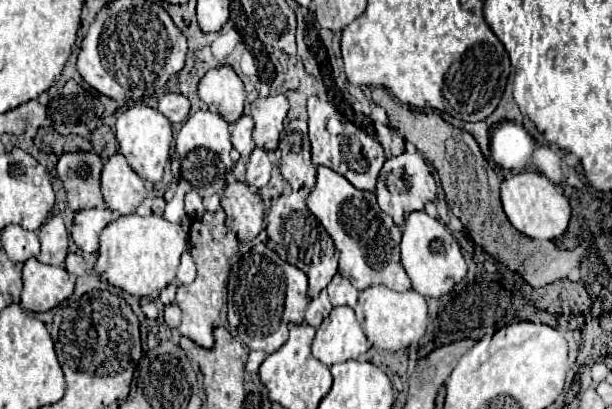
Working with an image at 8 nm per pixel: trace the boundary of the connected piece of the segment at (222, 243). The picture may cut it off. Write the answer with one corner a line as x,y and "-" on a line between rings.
219,208
215,214
205,212
203,218
191,224
189,232
191,242
191,258
197,266
197,278
189,286
179,286
175,302
179,304
183,316
179,324
179,332
203,348
213,348
213,328
219,320
221,306
225,302
227,278
229,278
229,258
237,252
239,240
231,228
225,226
225,212

